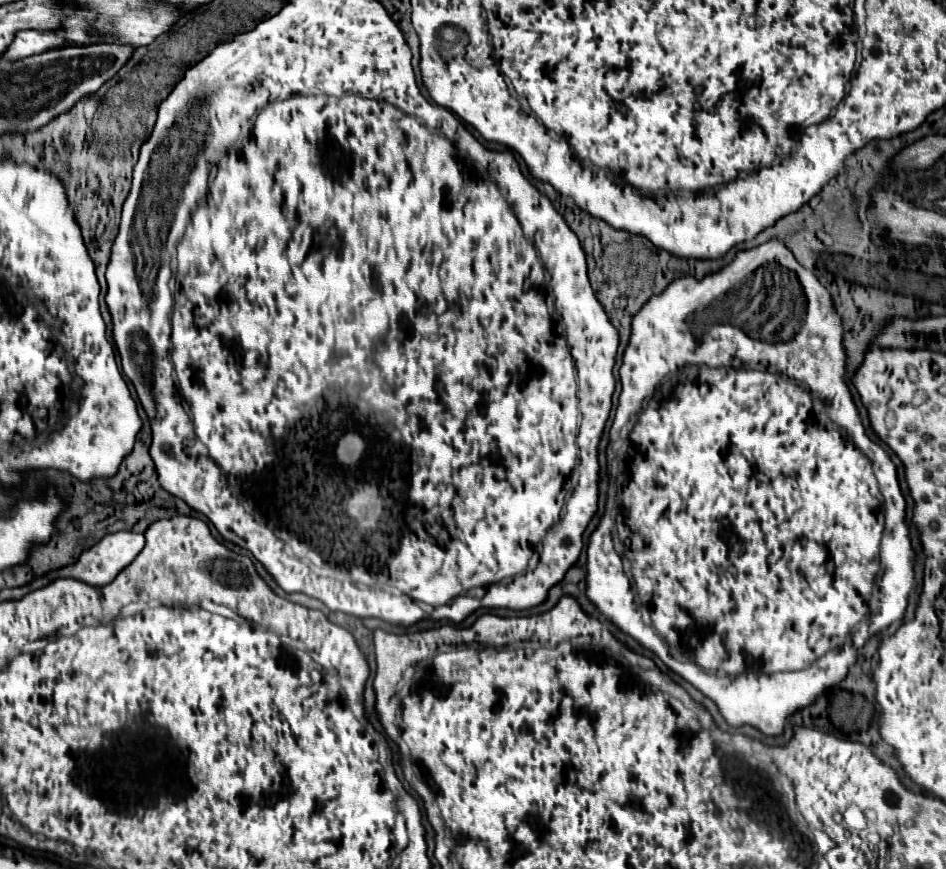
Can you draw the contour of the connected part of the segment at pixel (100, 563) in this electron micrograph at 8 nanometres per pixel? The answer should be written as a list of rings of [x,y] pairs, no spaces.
[[[115,532],[115,534],[107,534],[99,544],[95,544],[93,548],[87,548],[81,552],[81,556],[77,558],[77,562],[63,566],[59,570],[49,572],[49,582],[55,578],[77,578],[81,582],[87,582],[91,586],[105,586],[109,582],[115,580],[115,576],[135,560],[135,556],[143,550],[145,538],[143,534],[135,534],[135,532]]]

